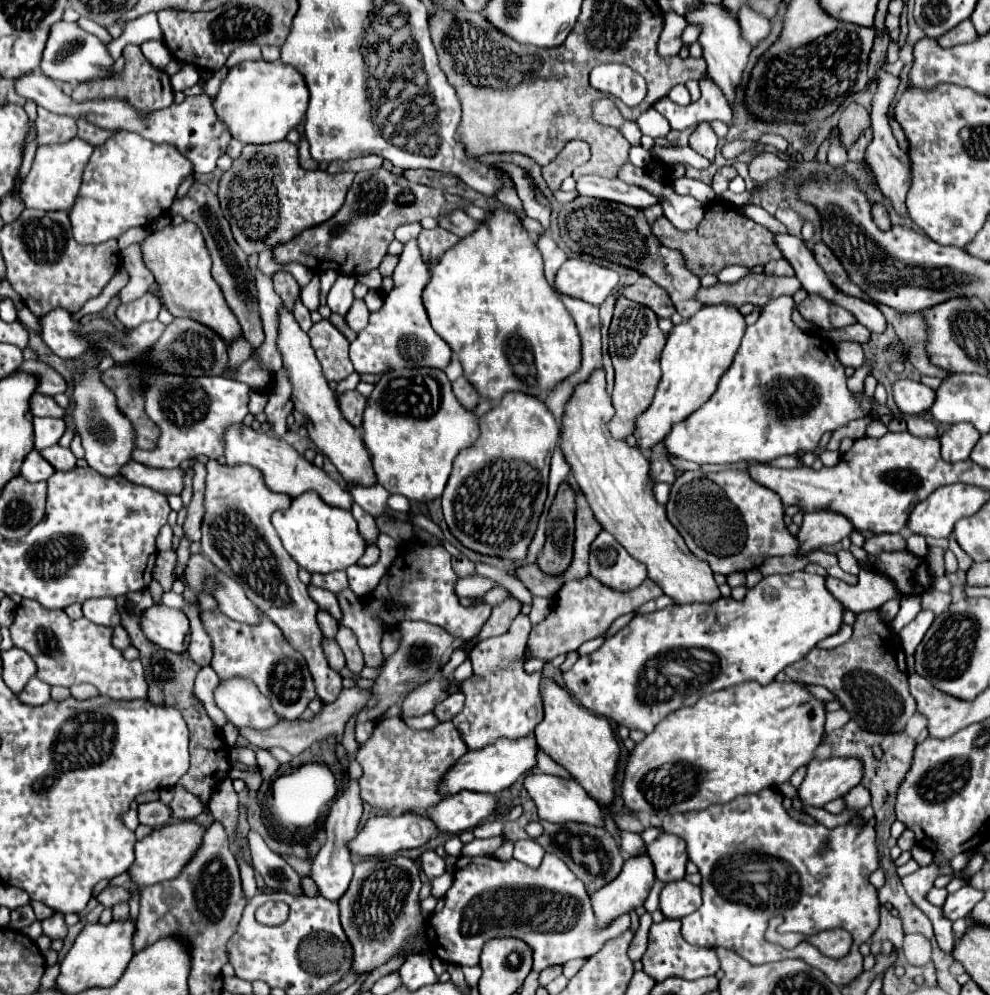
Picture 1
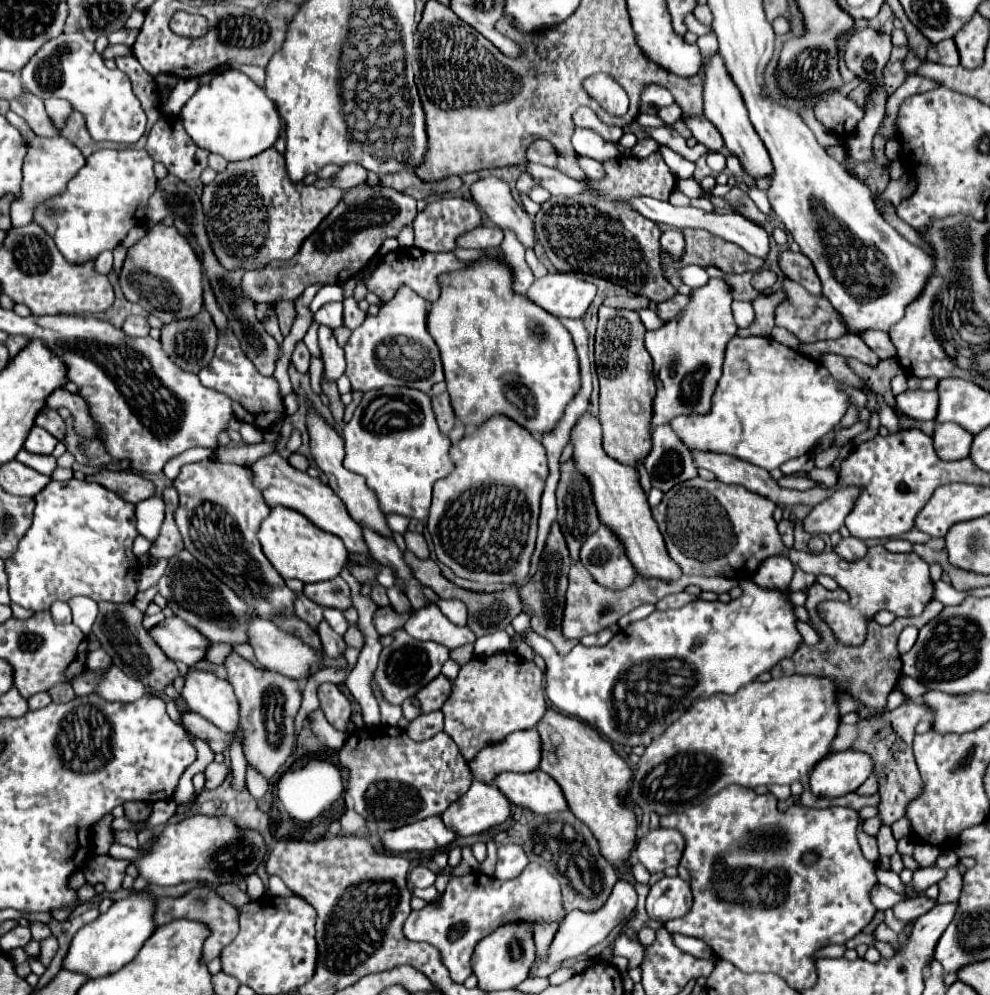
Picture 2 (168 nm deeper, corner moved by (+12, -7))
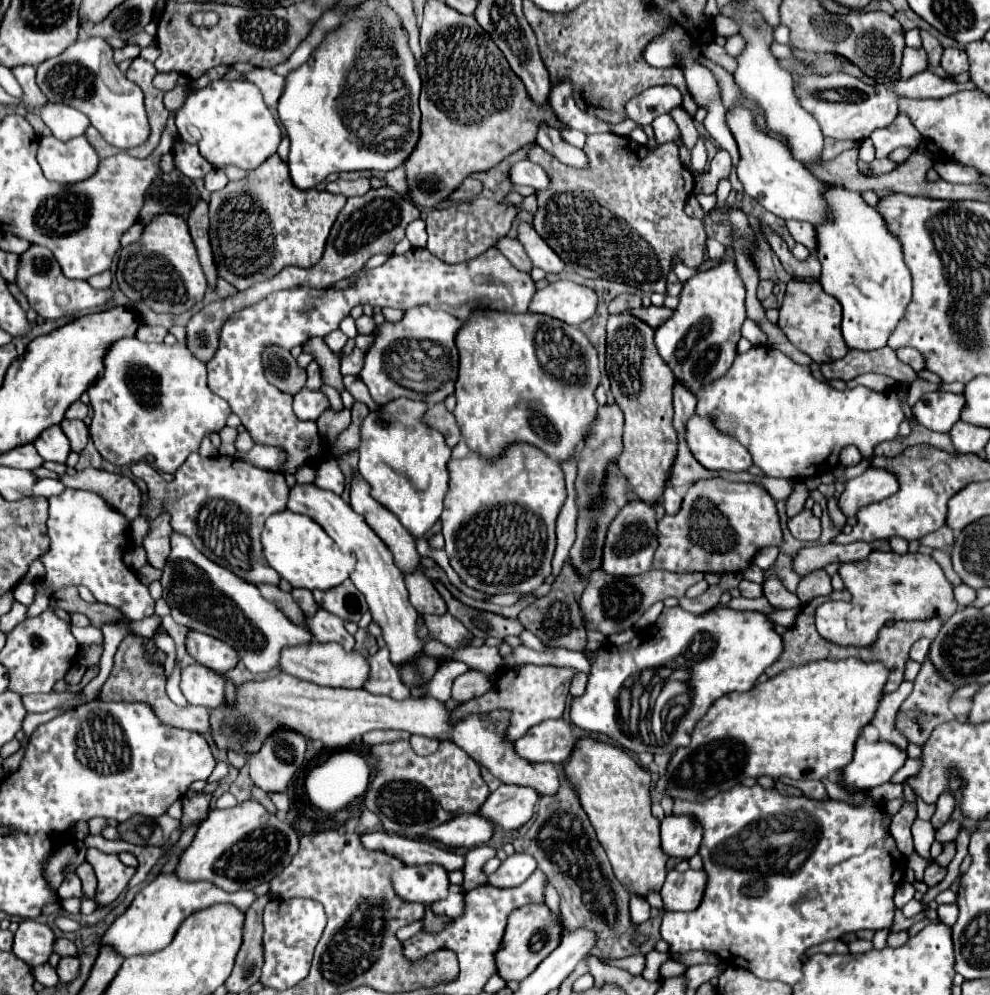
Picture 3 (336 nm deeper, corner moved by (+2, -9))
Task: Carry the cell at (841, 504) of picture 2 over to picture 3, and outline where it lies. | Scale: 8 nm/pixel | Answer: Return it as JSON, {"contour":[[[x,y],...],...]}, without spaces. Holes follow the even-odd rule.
{"contour":[[[869,467],[863,475],[851,479],[845,485],[845,491],[839,495],[839,507],[847,517],[853,517],[859,507],[883,501],[889,495],[897,493],[899,481],[893,473],[881,467]]]}

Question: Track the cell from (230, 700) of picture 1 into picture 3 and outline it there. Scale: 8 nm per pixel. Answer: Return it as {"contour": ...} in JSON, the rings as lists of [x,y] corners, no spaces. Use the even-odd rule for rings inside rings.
{"contour":[[[191,663],[181,671],[181,693],[191,705],[203,705],[207,709],[223,705],[223,687],[223,677],[201,663]]]}

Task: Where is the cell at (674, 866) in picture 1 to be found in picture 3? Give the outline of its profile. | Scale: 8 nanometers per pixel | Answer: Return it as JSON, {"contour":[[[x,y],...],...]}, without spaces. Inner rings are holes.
{"contour":[[[667,815],[661,821],[661,845],[671,857],[693,857],[701,845],[703,827],[691,815]]]}

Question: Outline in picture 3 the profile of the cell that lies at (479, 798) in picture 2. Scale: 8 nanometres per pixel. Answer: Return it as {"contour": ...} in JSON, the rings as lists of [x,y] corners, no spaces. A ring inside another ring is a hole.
{"contour":[[[501,785],[489,795],[489,801],[481,807],[481,815],[503,829],[519,829],[525,825],[539,801],[539,793],[521,785]]]}

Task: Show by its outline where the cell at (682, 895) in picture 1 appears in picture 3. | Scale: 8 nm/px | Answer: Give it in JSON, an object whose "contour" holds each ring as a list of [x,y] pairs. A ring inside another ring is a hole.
{"contour":[[[671,871],[661,889],[667,911],[695,911],[707,887],[707,873],[701,871]]]}

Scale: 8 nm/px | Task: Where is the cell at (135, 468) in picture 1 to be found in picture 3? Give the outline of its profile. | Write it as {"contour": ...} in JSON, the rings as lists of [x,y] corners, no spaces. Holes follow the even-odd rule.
{"contour":[[[89,467],[89,469],[79,471],[73,477],[61,475],[59,481],[65,487],[87,489],[101,495],[105,503],[117,509],[121,515],[125,515],[127,521],[133,521],[141,509],[141,491],[129,477]]]}

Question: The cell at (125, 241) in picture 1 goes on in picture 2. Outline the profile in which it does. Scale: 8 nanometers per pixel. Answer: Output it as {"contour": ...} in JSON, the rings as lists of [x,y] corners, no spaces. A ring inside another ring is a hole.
{"contour":[[[105,251],[105,253],[101,253],[101,255],[97,257],[97,271],[99,271],[99,273],[109,275],[111,265],[113,265],[113,253],[111,253],[111,251]]]}

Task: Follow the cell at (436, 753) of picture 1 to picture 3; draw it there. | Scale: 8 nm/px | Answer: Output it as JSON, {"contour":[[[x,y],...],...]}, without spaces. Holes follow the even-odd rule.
{"contour":[[[409,741],[383,743],[371,747],[369,753],[377,757],[377,771],[365,793],[365,805],[381,819],[389,833],[421,837],[425,831],[461,813],[477,813],[491,793],[479,765],[449,741],[439,743],[439,749],[427,757],[413,753]]]}

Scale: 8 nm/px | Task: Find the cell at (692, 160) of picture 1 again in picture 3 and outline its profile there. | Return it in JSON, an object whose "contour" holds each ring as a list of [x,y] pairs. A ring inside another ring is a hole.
{"contour":[[[563,129],[563,131],[561,131],[561,137],[563,137],[565,143],[575,145],[575,147],[579,147],[579,149],[585,145],[585,135],[583,135],[581,131],[569,131],[569,129]]]}

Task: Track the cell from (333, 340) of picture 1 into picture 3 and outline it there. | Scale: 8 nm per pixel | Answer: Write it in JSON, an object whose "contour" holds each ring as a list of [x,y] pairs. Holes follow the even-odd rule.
{"contour":[[[337,329],[337,331],[333,331],[333,333],[329,333],[329,335],[325,337],[325,343],[327,343],[327,347],[329,347],[335,355],[339,355],[341,349],[343,349],[343,345],[347,343],[347,337],[345,337],[345,333],[341,333],[341,331]]]}

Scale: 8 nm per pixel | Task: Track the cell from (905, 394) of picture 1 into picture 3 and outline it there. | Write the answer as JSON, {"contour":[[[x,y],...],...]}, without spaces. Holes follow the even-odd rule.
{"contour":[[[935,391],[925,393],[917,401],[917,405],[913,407],[913,415],[923,427],[939,433],[949,433],[951,427],[961,419],[963,405],[965,405],[963,395]]]}

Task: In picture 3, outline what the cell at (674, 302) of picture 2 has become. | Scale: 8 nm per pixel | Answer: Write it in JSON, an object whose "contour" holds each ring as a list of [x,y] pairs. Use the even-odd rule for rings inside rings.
{"contour":[[[651,305],[651,307],[639,307],[639,309],[631,309],[631,311],[627,311],[629,315],[633,315],[633,317],[637,317],[637,319],[641,319],[643,323],[647,323],[649,327],[653,327],[653,329],[657,329],[663,321],[667,321],[671,315],[673,315],[673,311],[671,309],[665,309],[665,307],[655,307],[655,305]]]}

